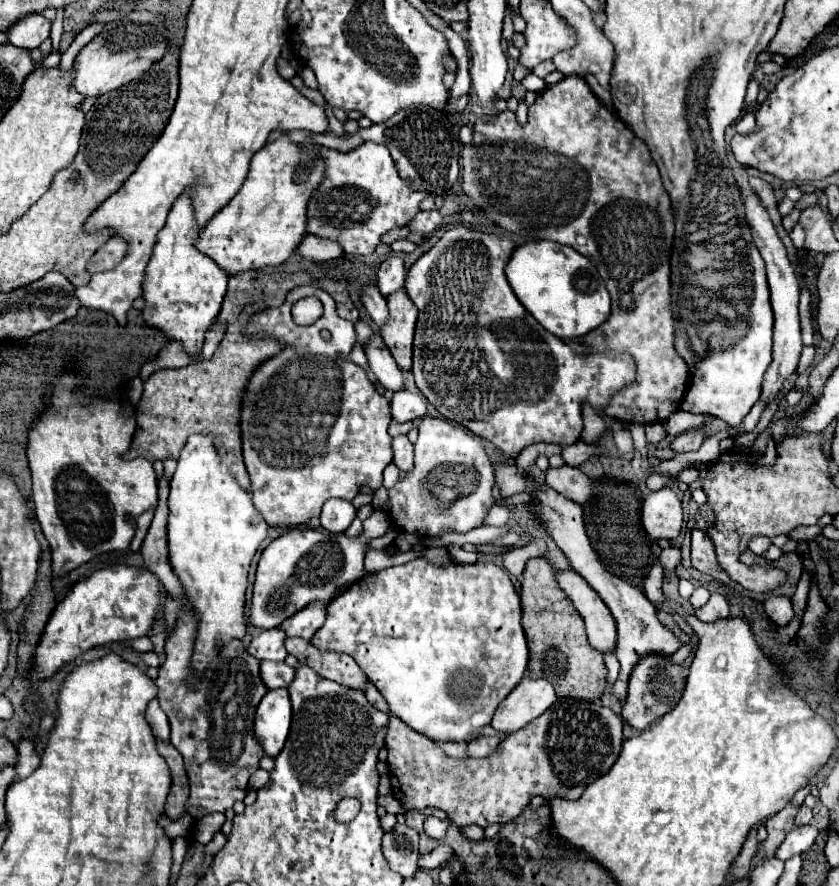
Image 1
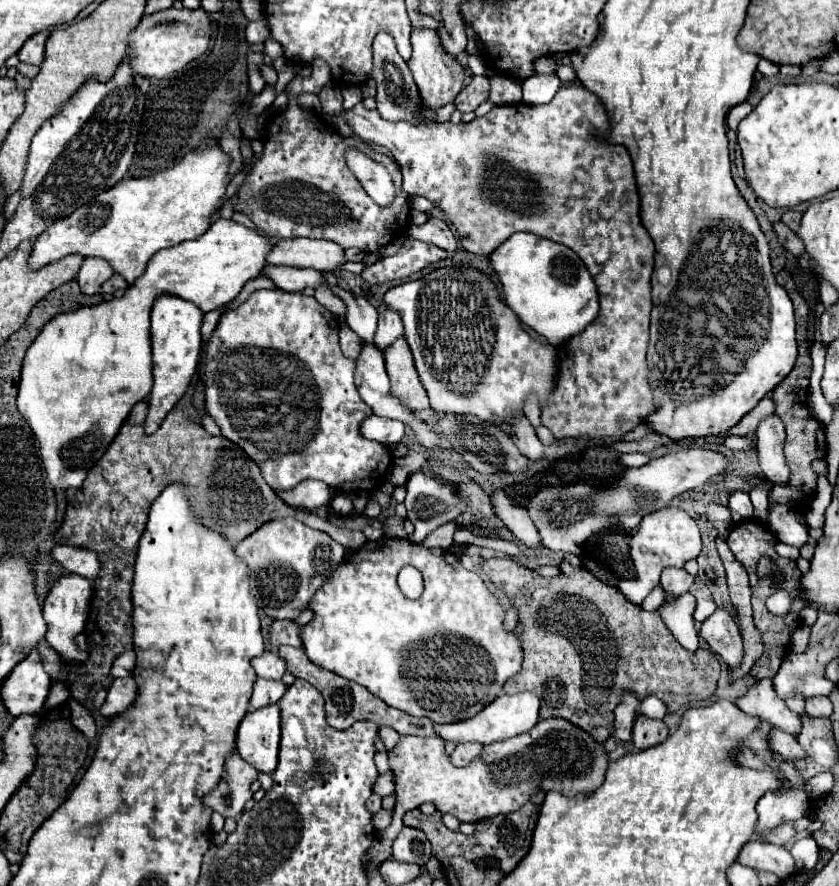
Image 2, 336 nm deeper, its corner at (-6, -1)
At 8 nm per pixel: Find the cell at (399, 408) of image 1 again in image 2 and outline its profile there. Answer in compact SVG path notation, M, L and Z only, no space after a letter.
M370 415L362 423L360 431L362 431L362 435L366 439L374 439L374 441L380 441L380 443L390 447L390 445L402 441L404 423L402 421L394 421L394 419L386 419L386 417L378 417L378 415Z

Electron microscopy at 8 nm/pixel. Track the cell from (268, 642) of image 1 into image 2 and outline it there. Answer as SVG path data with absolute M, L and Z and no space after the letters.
M264 651L260 657L252 659L252 667L256 671L258 677L266 677L266 679L282 679L284 671L286 671L286 661L280 659L276 653L272 651Z

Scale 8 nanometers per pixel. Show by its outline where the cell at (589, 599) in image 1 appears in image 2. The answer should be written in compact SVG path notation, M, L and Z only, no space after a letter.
M496 491L496 493L490 497L490 501L492 501L492 505L494 505L496 515L504 521L504 525L506 525L528 549L538 549L538 547L542 547L538 529L534 527L534 521L530 519L530 515L528 515L526 509L518 507L512 499L508 499L504 491Z

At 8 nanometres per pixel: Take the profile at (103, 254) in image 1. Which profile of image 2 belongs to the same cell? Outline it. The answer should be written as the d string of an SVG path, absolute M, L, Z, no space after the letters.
M86 257L78 273L78 285L84 295L94 295L98 293L100 285L106 283L112 275L114 275L114 269L110 267L110 263L106 263L106 259Z

